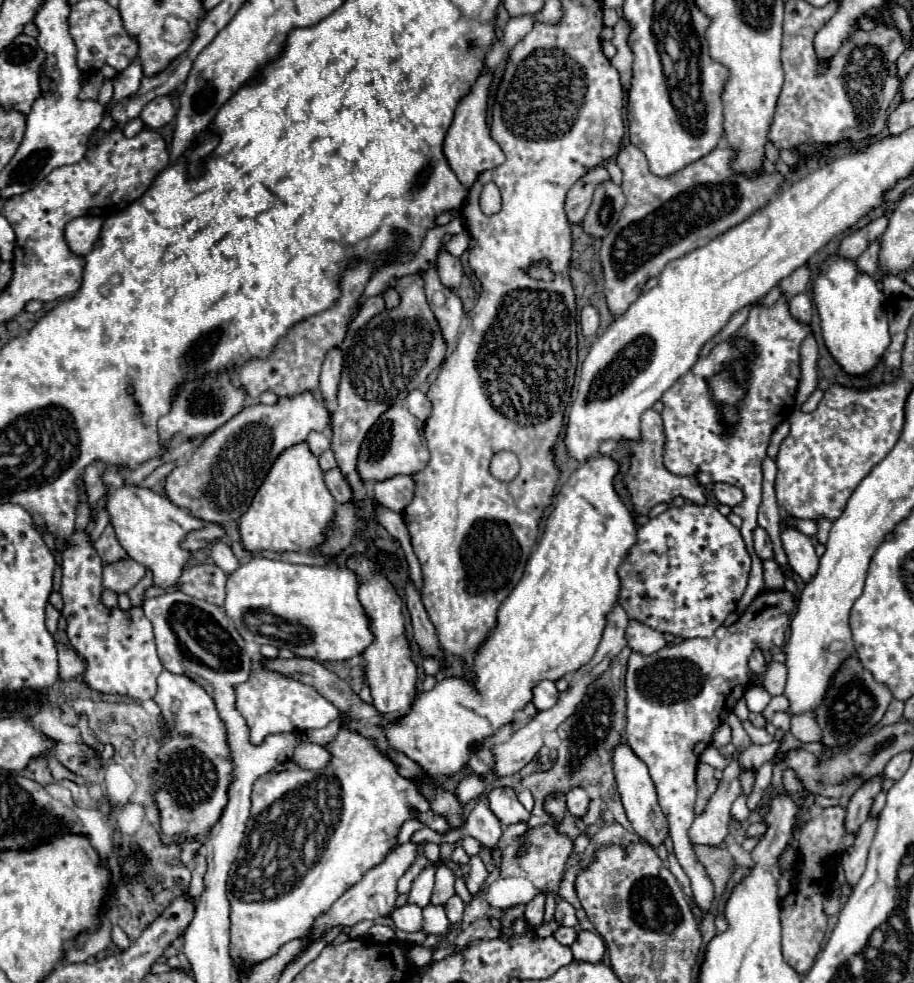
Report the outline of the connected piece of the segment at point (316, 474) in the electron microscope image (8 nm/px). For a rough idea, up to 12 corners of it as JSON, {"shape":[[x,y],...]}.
{"shape":[[307,442],[239,518],[251,552],[311,552],[337,502]]}

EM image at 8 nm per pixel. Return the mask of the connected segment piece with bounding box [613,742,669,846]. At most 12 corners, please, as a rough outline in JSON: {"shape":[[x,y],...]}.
{"shape":[[613,750],[617,790],[633,830],[651,846],[669,834],[645,762]]}

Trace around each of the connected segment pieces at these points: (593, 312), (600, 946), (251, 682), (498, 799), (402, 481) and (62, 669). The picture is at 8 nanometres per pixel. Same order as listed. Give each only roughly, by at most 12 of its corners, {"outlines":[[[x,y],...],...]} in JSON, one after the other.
{"outlines":[[[591,304],[581,310],[581,332],[593,336],[599,328],[599,310]],[[579,930],[571,946],[577,962],[603,962],[605,944],[599,934]],[[251,670],[237,708],[261,744],[325,728],[337,708],[311,686]],[[495,788],[487,796],[501,824],[527,822],[513,788]],[[399,474],[375,482],[375,498],[403,512],[413,496],[411,476]],[[57,642],[59,680],[83,674],[85,664],[73,648]]]}

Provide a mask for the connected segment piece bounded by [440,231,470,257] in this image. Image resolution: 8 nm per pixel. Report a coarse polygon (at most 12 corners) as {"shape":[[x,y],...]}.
{"shape":[[467,231],[453,235],[441,245],[455,257],[460,257],[469,247]]}

